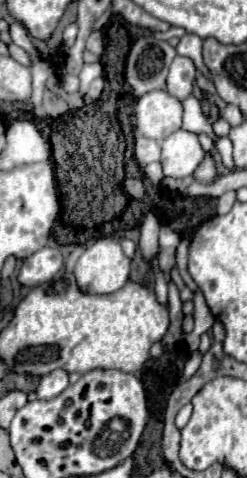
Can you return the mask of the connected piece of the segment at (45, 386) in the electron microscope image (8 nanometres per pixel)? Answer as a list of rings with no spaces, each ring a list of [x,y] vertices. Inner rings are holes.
[[[56,369],[48,375],[44,375],[38,383],[38,389],[36,389],[36,395],[38,399],[54,399],[56,395],[60,395],[66,387],[68,387],[68,373],[62,371],[62,369]]]

